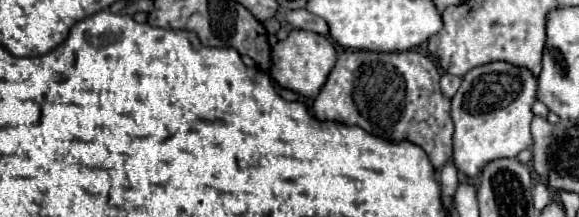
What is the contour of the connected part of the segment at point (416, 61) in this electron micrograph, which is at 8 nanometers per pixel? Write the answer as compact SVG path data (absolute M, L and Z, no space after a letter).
M345 50L339 54L335 68L331 70L325 86L321 88L319 96L313 102L313 116L319 122L339 122L347 126L359 126L371 136L387 138L391 142L411 142L423 148L435 168L439 172L445 162L451 158L451 116L449 116L451 102L439 92L439 68L429 56L419 52L369 52L369 50Z

